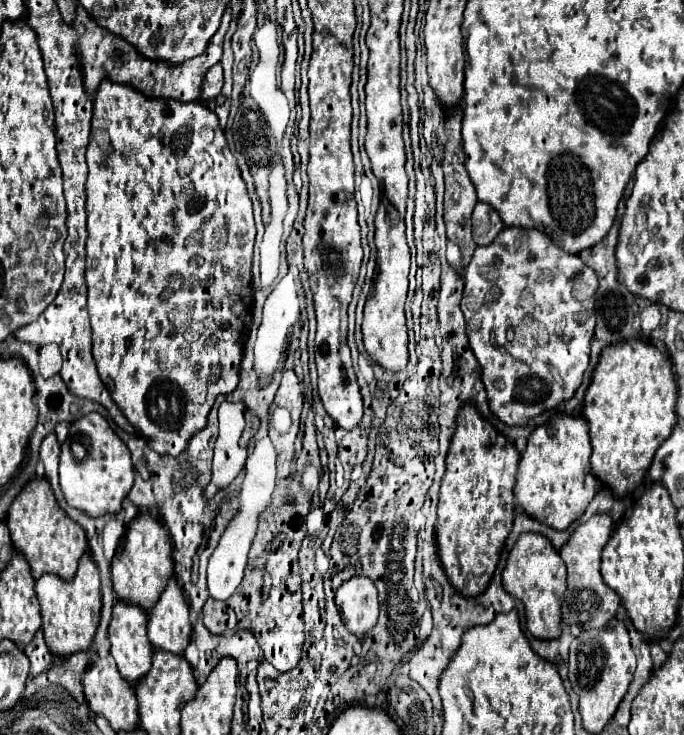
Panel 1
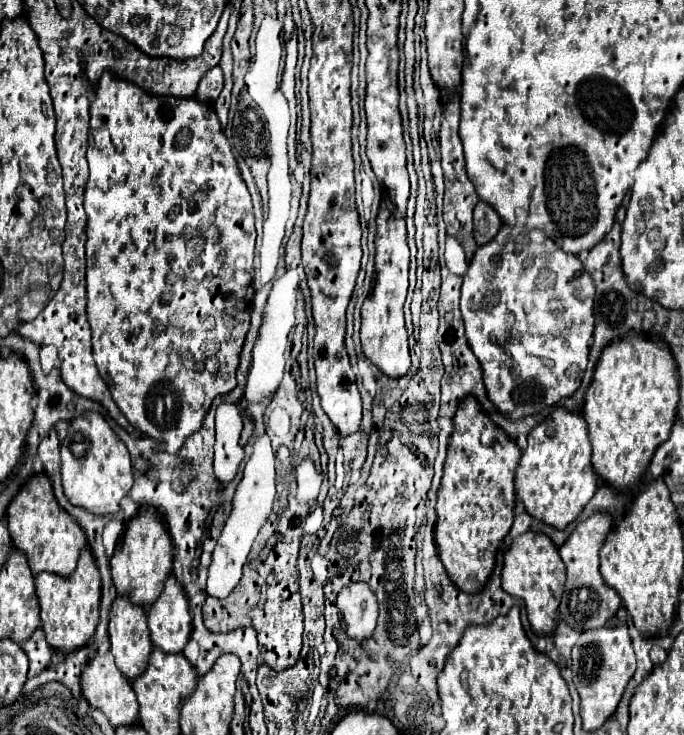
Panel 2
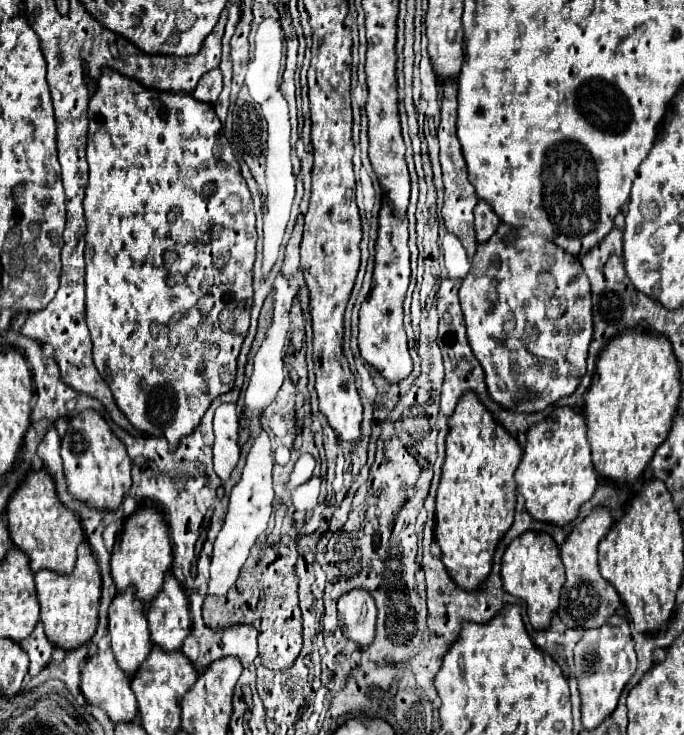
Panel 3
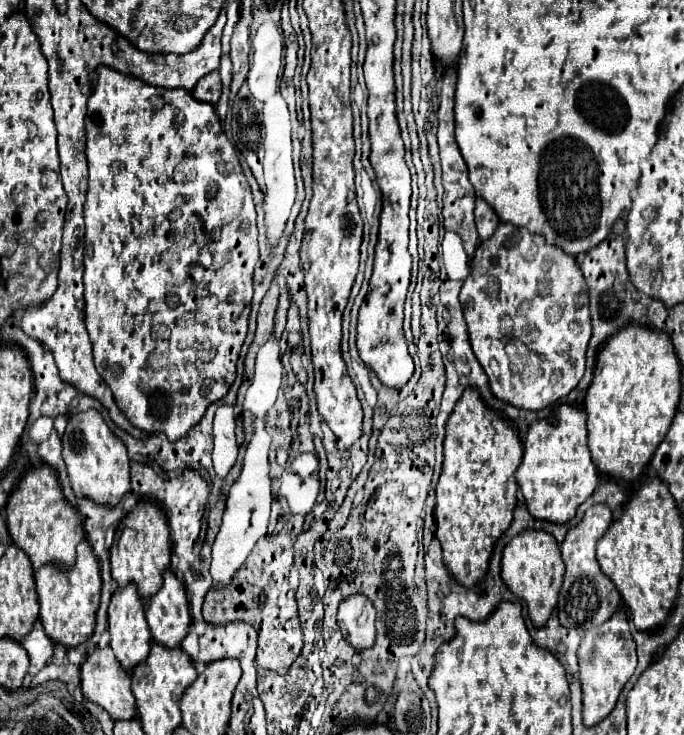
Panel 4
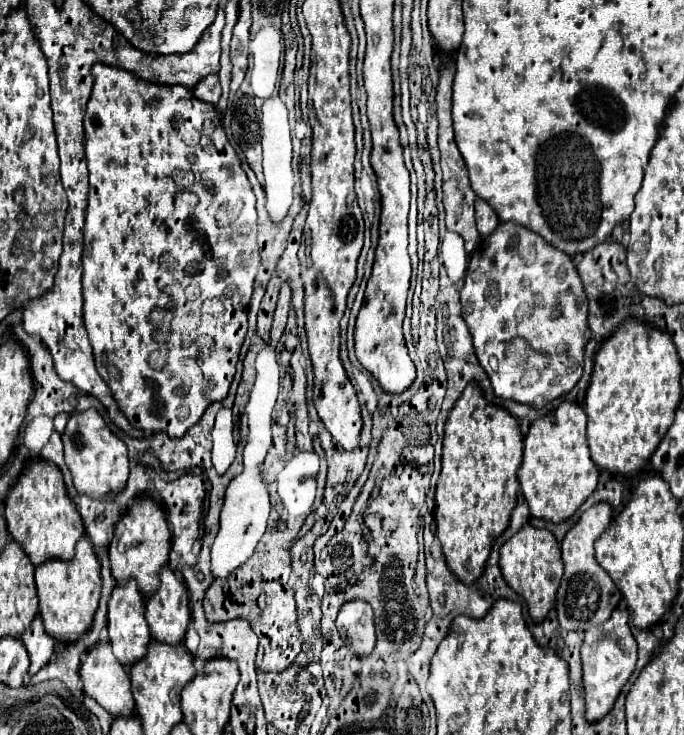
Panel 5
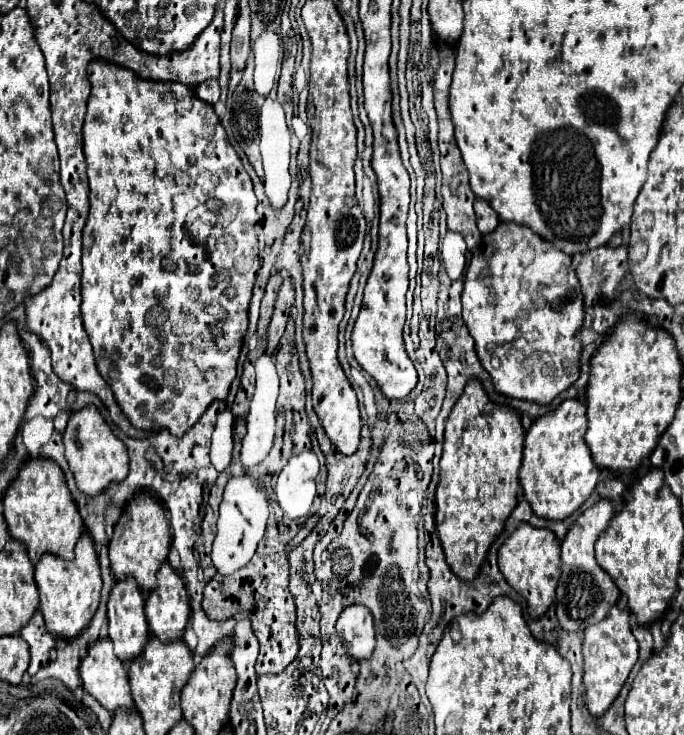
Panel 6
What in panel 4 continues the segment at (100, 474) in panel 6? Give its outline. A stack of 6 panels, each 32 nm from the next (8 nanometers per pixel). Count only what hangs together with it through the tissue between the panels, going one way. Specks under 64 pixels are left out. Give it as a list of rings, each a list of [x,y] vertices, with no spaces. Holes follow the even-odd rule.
[[[86,410],[68,418],[66,432],[62,436],[62,456],[72,480],[76,496],[88,496],[100,504],[116,504],[130,488],[130,460],[126,446],[118,440],[98,410]]]

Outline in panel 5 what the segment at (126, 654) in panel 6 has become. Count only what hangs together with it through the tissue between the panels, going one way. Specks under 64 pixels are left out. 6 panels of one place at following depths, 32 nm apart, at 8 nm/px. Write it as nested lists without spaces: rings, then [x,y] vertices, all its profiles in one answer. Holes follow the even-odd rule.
[[[128,580],[126,584],[118,584],[112,590],[110,602],[108,602],[108,632],[110,632],[110,644],[114,648],[114,654],[122,664],[132,664],[132,660],[140,660],[144,656],[148,642],[152,640],[148,622],[144,620],[144,598],[136,586],[136,580]]]

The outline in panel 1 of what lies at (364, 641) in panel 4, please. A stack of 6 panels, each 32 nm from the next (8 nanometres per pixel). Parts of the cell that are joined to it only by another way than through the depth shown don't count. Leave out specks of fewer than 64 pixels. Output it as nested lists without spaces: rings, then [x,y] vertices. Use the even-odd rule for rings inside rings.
[[[352,578],[336,592],[336,606],[344,618],[346,628],[364,640],[378,618],[378,592],[370,580]]]

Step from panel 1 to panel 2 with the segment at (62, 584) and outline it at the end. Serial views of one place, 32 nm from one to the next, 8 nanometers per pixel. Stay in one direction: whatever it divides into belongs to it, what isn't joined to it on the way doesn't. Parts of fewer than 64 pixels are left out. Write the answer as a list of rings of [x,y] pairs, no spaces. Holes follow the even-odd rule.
[[[88,546],[80,550],[78,566],[72,576],[58,576],[52,572],[40,572],[36,576],[36,594],[40,600],[40,618],[46,632],[46,640],[54,650],[64,654],[84,646],[98,626],[100,608],[100,572]]]

